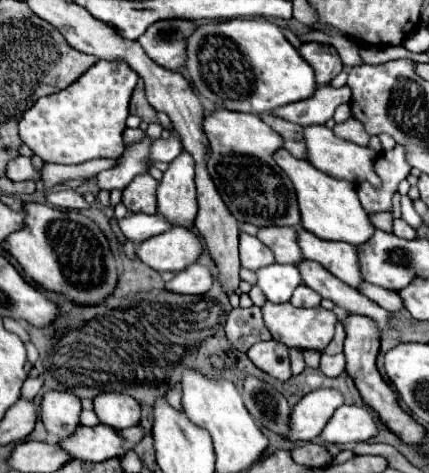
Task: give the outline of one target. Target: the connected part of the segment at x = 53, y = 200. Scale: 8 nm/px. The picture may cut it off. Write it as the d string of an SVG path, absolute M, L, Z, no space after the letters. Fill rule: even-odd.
M73 189L49 193L47 203L51 203L53 207L65 207L65 209L87 209L89 207L89 203Z

